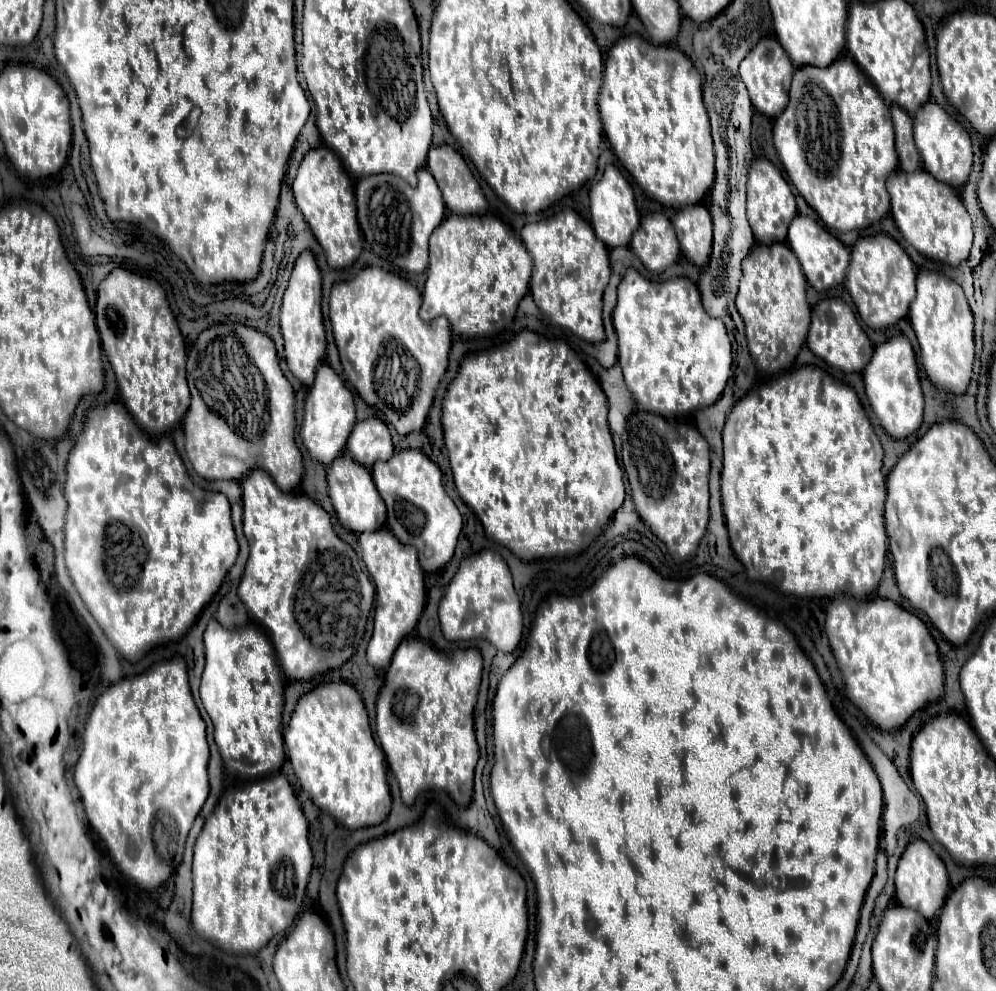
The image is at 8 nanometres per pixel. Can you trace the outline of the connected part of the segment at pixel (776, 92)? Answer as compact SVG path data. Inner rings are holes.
M763 37L741 61L739 71L743 83L749 89L753 107L767 117L777 117L779 111L783 111L783 107L787 105L787 87L791 87L791 75L793 75L793 63L789 55L783 51L783 47L779 47L779 41L775 37Z

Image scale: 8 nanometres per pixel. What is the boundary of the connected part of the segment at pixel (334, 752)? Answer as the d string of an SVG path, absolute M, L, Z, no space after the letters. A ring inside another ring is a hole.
M325 683L301 695L285 731L285 747L303 791L347 829L379 825L389 815L385 757L369 729L363 699L351 683Z

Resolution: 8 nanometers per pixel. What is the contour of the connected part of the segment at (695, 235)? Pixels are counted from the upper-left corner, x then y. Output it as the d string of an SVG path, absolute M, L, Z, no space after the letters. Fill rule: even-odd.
M701 203L681 207L673 215L673 229L681 243L683 255L691 263L703 267L709 261L713 243L713 225L709 211Z

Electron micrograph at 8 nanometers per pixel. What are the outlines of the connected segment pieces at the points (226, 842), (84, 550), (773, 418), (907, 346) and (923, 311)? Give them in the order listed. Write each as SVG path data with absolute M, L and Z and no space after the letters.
M269 775L223 795L195 843L193 927L223 951L257 953L295 921L311 867L307 819L285 775Z
M117 401L107 403L107 405L101 405L101 407L91 407L91 409L85 413L83 431L81 431L81 435L79 435L79 439L77 439L75 447L71 449L69 459L67 459L67 483L65 483L65 497L67 497L67 503L69 503L69 509L67 509L67 523L65 523L65 563L67 563L69 575L71 575L73 583L75 583L75 589L79 591L79 595L81 595L81 599L85 601L87 609L91 611L93 619L99 623L99 627L103 629L103 633L107 635L107 639L115 645L115 649L117 649L117 651L119 651L127 661L135 663L135 661L139 661L139 659L141 659L141 657L143 657L143 655L153 647L153 645L157 645L157 641L161 641L161 639L171 639L171 641L183 639L183 637L185 637L185 633L189 631L189 627L195 623L195 619L197 619L197 617L199 617L199 613L203 611L203 607L211 601L211 597L215 595L215 591L219 589L219 585L223 583L223 579L225 579L227 571L233 567L233 563L235 563L235 559L237 559L237 555L239 555L239 545L237 545L237 539L235 539L235 533L233 533L231 507L229 507L229 503L227 503L227 497L225 497L225 495L221 495L221 493L211 493L211 491L205 491L205 489L197 487L197 485L189 479L189 473L187 473L187 469L185 469L185 465L183 465L181 457L177 455L177 449L175 449L175 445L173 445L173 439L169 439L169 437L161 437L161 439L157 441L157 439L151 439L149 435L145 435L145 433L137 427L137 423L133 421L133 417L127 413L127 409L125 409L121 403L117 403Z
M805 365L795 371L777 375L771 381L765 381L761 385L755 385L727 415L725 427L723 427L723 471L721 471L721 495L723 495L723 511L725 521L731 537L731 545L735 549L737 559L745 565L747 577L751 581L769 581L777 585L783 593L811 597L811 595L837 595L847 593L857 599L865 595L873 595L877 589L883 569L885 569L885 555L887 555L887 535L885 535L885 521L883 521L883 503L885 503L885 475L881 473L881 461L883 461L883 449L879 443L879 437L875 435L865 409L855 393L853 387L849 387L843 381L833 379L827 371L815 365Z
M895 335L875 349L871 363L863 371L863 381L865 381L867 399L877 419L881 421L883 429L891 437L905 439L907 435L919 429L923 421L923 391L917 373L915 351L905 335Z
M929 269L917 275L917 297L909 309L909 321L921 345L921 361L929 379L951 393L965 393L975 361L973 313L959 283Z

